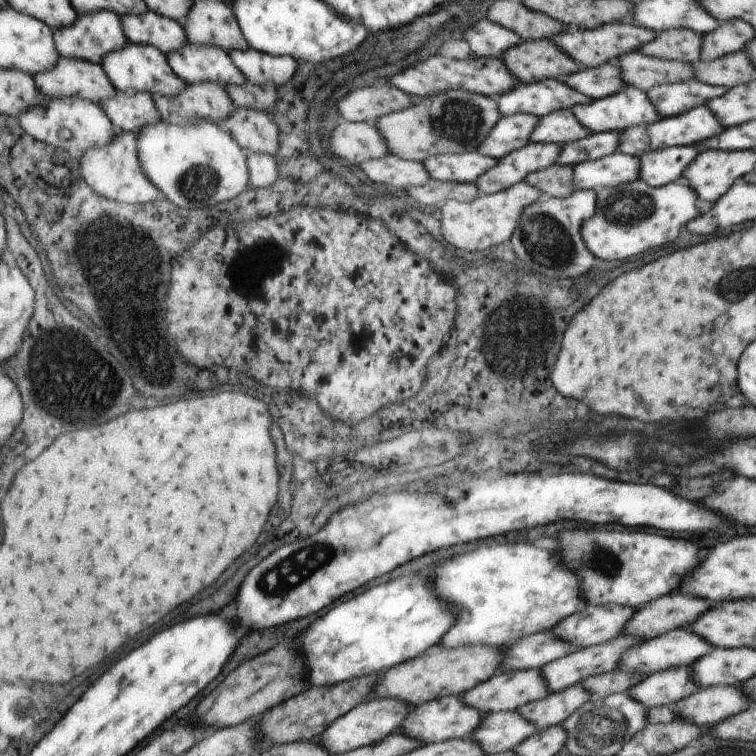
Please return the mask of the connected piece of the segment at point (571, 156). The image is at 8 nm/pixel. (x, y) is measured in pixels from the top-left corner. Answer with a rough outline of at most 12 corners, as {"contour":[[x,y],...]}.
{"contour":[[622,131],[590,133],[561,145],[559,165],[598,160],[618,151]]}

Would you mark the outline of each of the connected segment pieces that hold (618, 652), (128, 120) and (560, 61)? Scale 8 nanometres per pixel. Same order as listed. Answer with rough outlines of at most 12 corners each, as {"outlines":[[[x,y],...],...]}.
{"outlines":[[[622,634],[578,649],[540,669],[552,693],[616,671],[642,644]],[[120,91],[103,107],[116,130],[139,133],[161,119],[149,92]],[[547,38],[522,41],[501,60],[526,84],[582,68]]]}

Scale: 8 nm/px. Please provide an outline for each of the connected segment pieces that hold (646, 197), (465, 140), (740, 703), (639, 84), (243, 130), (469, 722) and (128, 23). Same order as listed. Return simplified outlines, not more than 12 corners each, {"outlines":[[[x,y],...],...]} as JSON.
{"outlines":[[[681,180],[599,190],[582,222],[597,259],[622,260],[676,240],[698,218]],[[462,88],[415,98],[375,126],[390,154],[479,151],[502,114]],[[743,687],[701,688],[671,707],[712,727],[752,705]],[[641,51],[619,58],[624,82],[644,92],[694,80],[692,63]],[[236,108],[223,123],[244,150],[276,156],[271,114]],[[445,696],[410,709],[399,732],[422,744],[471,737],[487,713]],[[148,9],[123,16],[130,41],[165,55],[188,44],[176,20]]]}

